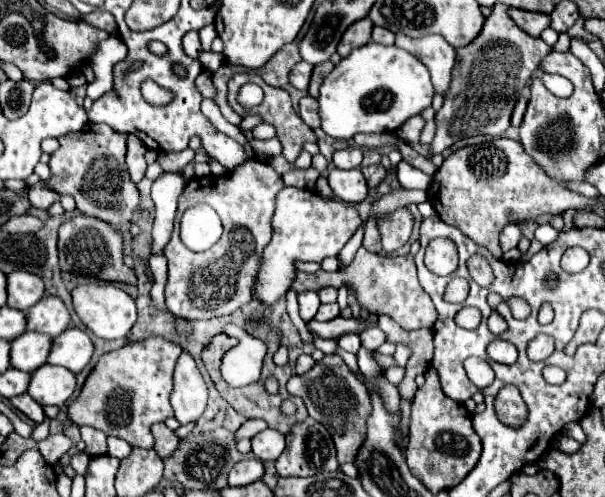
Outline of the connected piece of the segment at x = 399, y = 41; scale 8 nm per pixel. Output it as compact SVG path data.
M396 35L396 45L416 55L428 67L436 93L444 97L452 79L452 67L456 65L456 49L448 45L440 35L426 35L420 39Z

